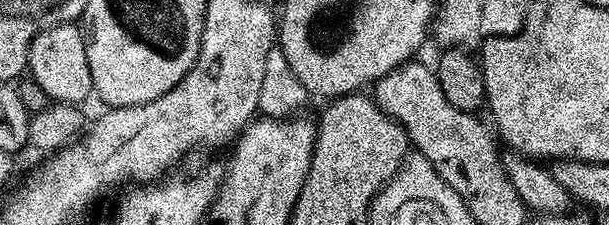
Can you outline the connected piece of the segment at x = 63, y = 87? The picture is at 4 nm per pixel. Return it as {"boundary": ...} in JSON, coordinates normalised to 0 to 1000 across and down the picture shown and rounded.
{"boundary":[[[125,98],[99,102],[64,147],[48,204],[46,329],[77,413],[89,458],[138,462],[144,422],[154,418],[149,360],[149,289],[143,271],[141,160]]]}

